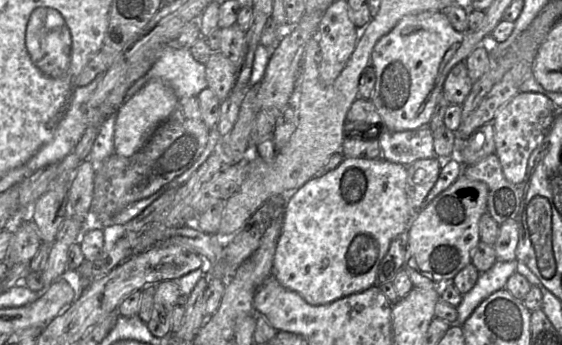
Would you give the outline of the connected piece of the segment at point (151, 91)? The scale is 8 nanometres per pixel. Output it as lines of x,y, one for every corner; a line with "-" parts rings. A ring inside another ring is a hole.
148,81
135,95
122,103
115,113
114,154
130,157
139,151
154,131
169,117
176,107
178,98
164,81

